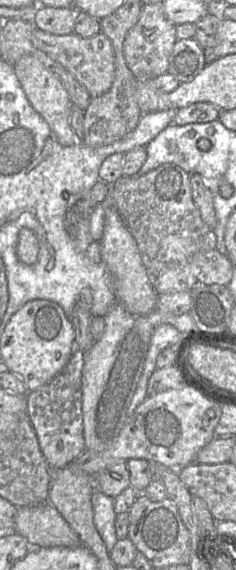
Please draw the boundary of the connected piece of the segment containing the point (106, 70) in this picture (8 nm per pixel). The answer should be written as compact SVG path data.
M35 27L31 42L69 71L85 87L91 98L100 96L110 89L115 76L115 57L112 43L104 33L99 32L84 38L76 33L55 35Z

